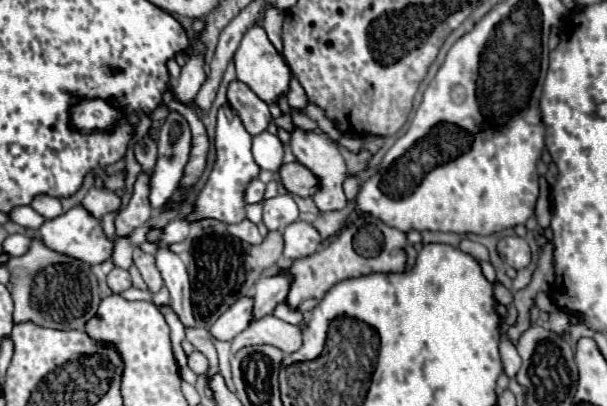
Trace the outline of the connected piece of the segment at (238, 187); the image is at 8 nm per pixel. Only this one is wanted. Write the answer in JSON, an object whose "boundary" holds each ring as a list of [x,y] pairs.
{"boundary":[[[227,104],[221,106],[219,114],[217,114],[215,152],[217,152],[215,166],[213,166],[205,186],[197,194],[193,212],[187,216],[187,222],[197,222],[197,220],[203,220],[203,218],[209,218],[209,220],[219,220],[223,224],[237,224],[245,218],[243,192],[245,192],[247,184],[253,178],[257,178],[261,168],[255,164],[255,160],[251,156],[251,136],[243,128],[235,110],[231,110]]]}

